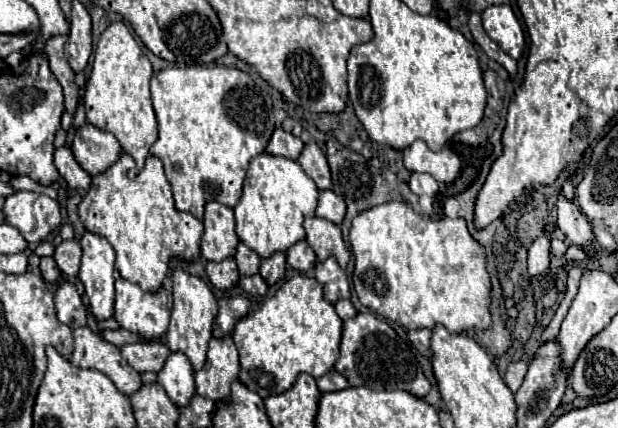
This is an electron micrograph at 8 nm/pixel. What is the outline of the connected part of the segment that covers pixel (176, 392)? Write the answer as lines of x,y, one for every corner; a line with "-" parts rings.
170,351
164,367
158,371
158,383
166,389
172,403
178,407
188,405
190,397
196,393
190,359
182,351

